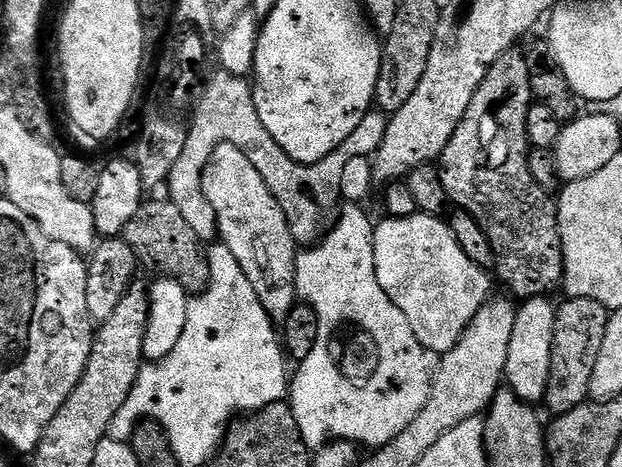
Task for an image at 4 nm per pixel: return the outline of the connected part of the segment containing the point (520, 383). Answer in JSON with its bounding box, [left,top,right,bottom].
[504,297,556,405]

